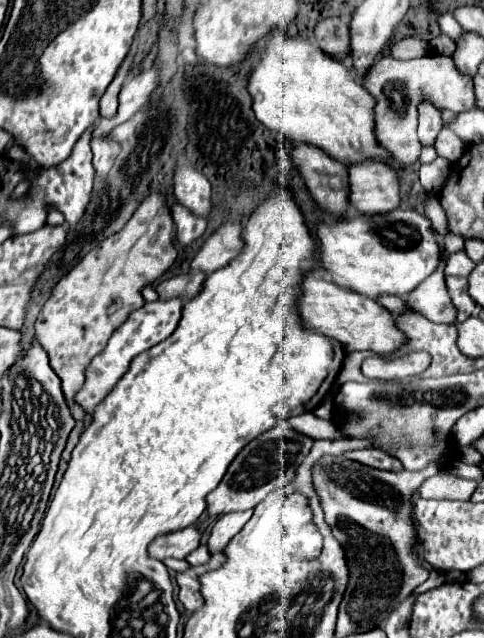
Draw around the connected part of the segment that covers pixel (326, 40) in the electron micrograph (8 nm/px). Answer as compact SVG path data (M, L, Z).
M339 17L323 19L315 27L315 41L317 47L329 53L331 57L339 57L343 53L349 53L349 25L343 23Z

